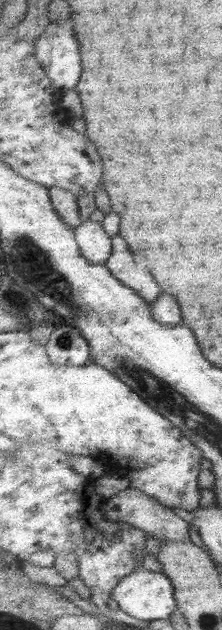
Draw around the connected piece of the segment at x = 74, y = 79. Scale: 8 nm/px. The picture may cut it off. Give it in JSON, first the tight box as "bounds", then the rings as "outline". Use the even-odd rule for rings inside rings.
{"bounds":[36,22,83,92],"outline":[[[51,22],[36,42],[39,63],[63,92],[77,87],[83,75],[79,41],[71,27]]]}

